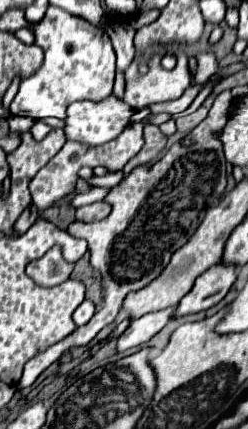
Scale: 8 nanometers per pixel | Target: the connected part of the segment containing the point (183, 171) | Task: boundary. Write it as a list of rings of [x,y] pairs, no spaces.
[[[224,90],[216,96],[208,118],[190,132],[190,136],[196,140],[194,146],[184,148],[174,144],[150,170],[146,166],[138,166],[124,182],[114,186],[106,196],[106,202],[112,204],[108,218],[92,224],[70,224],[67,231],[74,233],[74,236],[82,236],[88,242],[90,264],[102,274],[104,304],[102,310],[94,314],[94,320],[90,320],[86,326],[76,328],[76,332],[72,332],[66,340],[52,344],[44,352],[38,352],[38,356],[34,356],[30,362],[26,362],[17,384],[19,390],[32,386],[36,378],[66,350],[86,346],[104,326],[114,322],[126,294],[140,290],[156,280],[170,262],[170,256],[196,232],[198,224],[206,216],[206,210],[218,202],[218,196],[226,188],[226,160],[222,144],[212,132],[220,132],[226,126],[226,110],[230,102],[230,90]]]

